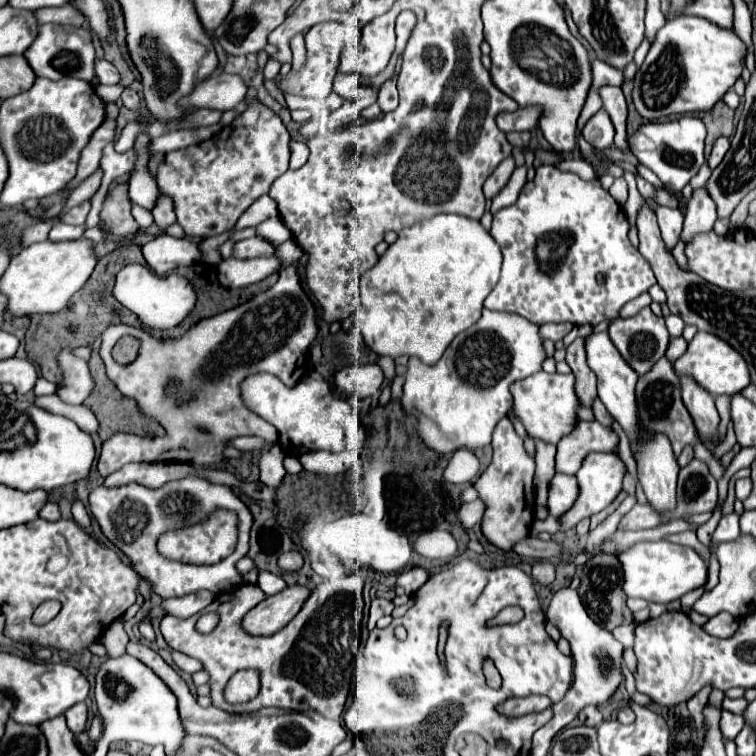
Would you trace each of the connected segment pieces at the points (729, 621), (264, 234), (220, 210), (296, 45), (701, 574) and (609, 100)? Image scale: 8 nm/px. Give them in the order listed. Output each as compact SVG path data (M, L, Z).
M717 614L713 618L709 618L701 628L705 632L709 632L711 636L717 636L717 638L729 638L735 634L739 622L731 618L731 614Z
M269 218L261 224L257 224L255 230L257 230L257 236L261 236L263 240L269 240L271 244L281 244L291 238L291 232L285 228L281 218Z
M247 100L247 108L209 140L167 152L157 168L161 194L171 196L177 222L191 238L219 236L235 226L239 216L263 194L273 180L287 170L289 132L281 118L259 100Z
M297 34L291 38L291 52L293 52L293 68L299 70L305 62L305 44L303 44L303 34Z
M669 540L657 542L637 542L625 552L617 554L623 570L623 592L629 598L643 598L647 602L667 604L671 600L679 600L683 594L703 586L707 582L707 564L703 558L689 546L673 544Z
M600 88L599 96L603 100L603 108L613 120L615 126L615 140L613 146L621 152L629 152L627 134L625 134L625 120L627 120L627 104L622 88Z

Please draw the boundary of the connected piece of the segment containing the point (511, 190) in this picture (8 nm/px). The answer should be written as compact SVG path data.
M519 166L513 170L509 182L501 188L501 192L493 198L493 204L491 204L491 212L497 212L501 210L503 206L509 206L517 200L523 184L525 184L525 174L527 174L527 168L525 166Z

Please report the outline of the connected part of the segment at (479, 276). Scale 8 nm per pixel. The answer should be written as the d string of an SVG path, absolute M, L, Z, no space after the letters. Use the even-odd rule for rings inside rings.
M437 214L399 232L399 238L379 256L377 264L361 274L359 330L367 346L379 356L417 356L435 364L451 340L481 318L483 300L499 280L501 250L481 222L457 214Z

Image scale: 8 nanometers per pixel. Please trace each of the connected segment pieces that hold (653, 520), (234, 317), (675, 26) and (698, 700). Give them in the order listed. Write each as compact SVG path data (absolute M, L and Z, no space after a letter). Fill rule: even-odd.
M635 504L623 518L619 528L623 530L645 530L645 528L657 528L661 526L661 516L651 508L651 504Z
M295 266L283 268L279 272L277 284L271 286L267 292L257 294L255 298L251 298L249 302L245 302L237 308L231 308L227 312L221 312L211 318L203 318L203 320L195 322L179 338L161 340L161 338L155 338L153 334L149 334L145 328L135 328L135 326L127 326L127 324L109 326L103 332L103 342L101 342L101 350L99 350L101 358L105 362L105 368L107 368L107 376L115 382L115 386L123 394L137 400L139 410L145 416L151 416L157 422L161 422L161 426L167 430L167 434L163 438L153 438L153 440L133 436L133 434L111 436L107 442L103 442L103 450L99 456L99 474L109 476L111 472L119 470L121 466L125 466L129 462L161 462L163 454L167 450L175 450L175 448L189 450L191 462L195 462L197 466L203 466L203 468L217 466L223 458L223 444L227 444L231 438L237 438L237 436L259 436L267 444L275 444L277 430L269 422L259 418L255 412L251 412L249 408L243 406L241 396L239 396L239 384L249 374L271 372L285 386L293 388L307 372L307 356L305 354L309 352L315 336L317 336L317 308L311 302L311 298L307 296L307 292L301 288ZM127 334L137 336L141 340L141 348L139 348L139 356L135 362L121 366L111 358L111 348L113 348L113 342L117 342L121 336L127 336ZM171 382L173 382L173 388L167 390L167 386Z
M697 16L667 20L635 74L633 104L647 120L671 114L711 110L735 84L745 66L745 44L735 30L725 30Z
M701 688L701 692L697 692L693 698L689 698L689 700L687 700L687 708L689 708L689 712L691 712L693 720L695 720L697 732L699 732L699 734L697 734L699 742L703 740L703 714L701 714L701 710L703 710L705 702L709 700L711 690L713 690L713 688Z

